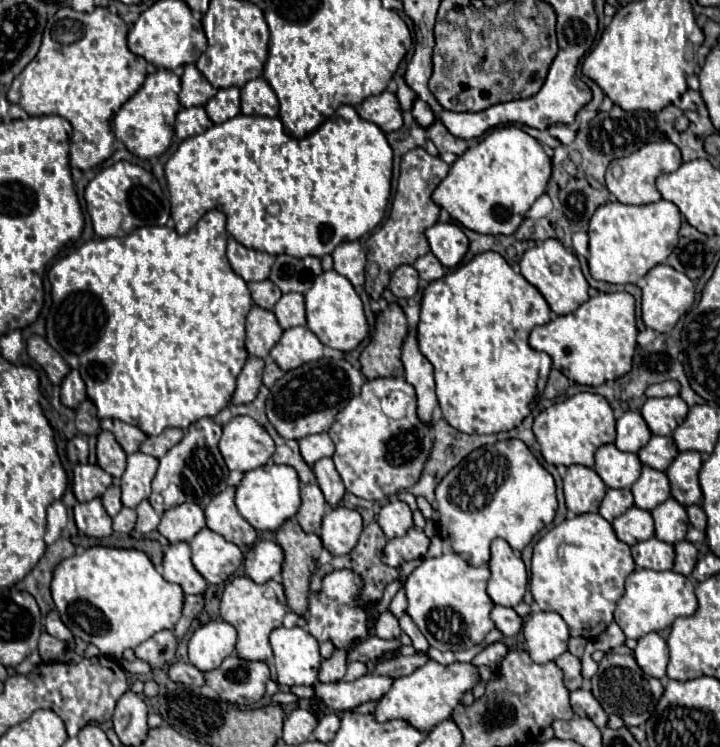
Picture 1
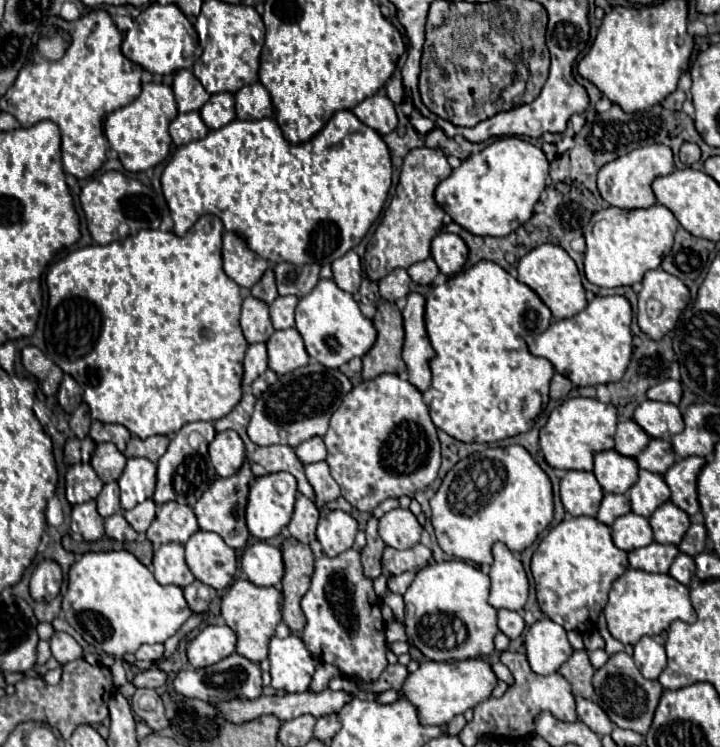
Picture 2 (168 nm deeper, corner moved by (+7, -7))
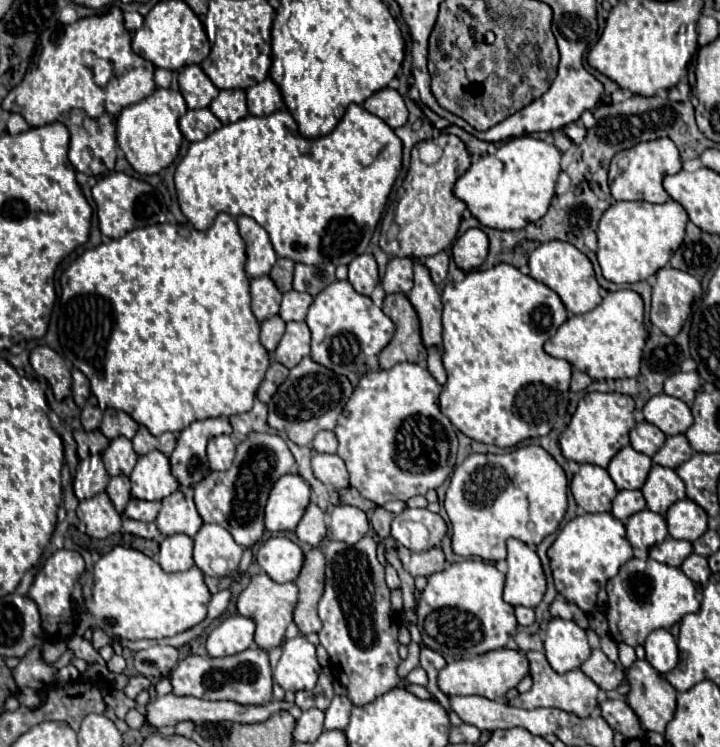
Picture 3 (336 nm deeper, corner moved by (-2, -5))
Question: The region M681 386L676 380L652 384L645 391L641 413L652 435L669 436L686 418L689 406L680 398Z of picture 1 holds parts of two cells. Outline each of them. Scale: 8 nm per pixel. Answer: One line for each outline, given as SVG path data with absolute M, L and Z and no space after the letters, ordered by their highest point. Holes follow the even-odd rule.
M666 380L665 382L652 384L646 388L646 398L671 397L679 395L681 386L676 380Z
M680 395L646 398L641 413L652 435L669 436L686 418L689 406Z

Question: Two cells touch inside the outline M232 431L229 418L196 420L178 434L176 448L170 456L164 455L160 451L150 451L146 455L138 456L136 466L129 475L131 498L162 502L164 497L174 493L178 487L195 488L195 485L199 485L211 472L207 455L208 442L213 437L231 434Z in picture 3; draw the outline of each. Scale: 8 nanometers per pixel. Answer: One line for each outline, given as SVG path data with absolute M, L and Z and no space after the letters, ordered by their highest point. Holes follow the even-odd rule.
M218 417L196 420L178 434L176 448L169 456L169 461L172 476L176 478L179 487L195 488L195 485L199 485L204 478L208 477L211 472L207 455L208 442L213 437L231 434L232 431L229 418Z
M160 451L138 456L129 479L131 498L137 500L162 502L179 487L172 476L169 456Z

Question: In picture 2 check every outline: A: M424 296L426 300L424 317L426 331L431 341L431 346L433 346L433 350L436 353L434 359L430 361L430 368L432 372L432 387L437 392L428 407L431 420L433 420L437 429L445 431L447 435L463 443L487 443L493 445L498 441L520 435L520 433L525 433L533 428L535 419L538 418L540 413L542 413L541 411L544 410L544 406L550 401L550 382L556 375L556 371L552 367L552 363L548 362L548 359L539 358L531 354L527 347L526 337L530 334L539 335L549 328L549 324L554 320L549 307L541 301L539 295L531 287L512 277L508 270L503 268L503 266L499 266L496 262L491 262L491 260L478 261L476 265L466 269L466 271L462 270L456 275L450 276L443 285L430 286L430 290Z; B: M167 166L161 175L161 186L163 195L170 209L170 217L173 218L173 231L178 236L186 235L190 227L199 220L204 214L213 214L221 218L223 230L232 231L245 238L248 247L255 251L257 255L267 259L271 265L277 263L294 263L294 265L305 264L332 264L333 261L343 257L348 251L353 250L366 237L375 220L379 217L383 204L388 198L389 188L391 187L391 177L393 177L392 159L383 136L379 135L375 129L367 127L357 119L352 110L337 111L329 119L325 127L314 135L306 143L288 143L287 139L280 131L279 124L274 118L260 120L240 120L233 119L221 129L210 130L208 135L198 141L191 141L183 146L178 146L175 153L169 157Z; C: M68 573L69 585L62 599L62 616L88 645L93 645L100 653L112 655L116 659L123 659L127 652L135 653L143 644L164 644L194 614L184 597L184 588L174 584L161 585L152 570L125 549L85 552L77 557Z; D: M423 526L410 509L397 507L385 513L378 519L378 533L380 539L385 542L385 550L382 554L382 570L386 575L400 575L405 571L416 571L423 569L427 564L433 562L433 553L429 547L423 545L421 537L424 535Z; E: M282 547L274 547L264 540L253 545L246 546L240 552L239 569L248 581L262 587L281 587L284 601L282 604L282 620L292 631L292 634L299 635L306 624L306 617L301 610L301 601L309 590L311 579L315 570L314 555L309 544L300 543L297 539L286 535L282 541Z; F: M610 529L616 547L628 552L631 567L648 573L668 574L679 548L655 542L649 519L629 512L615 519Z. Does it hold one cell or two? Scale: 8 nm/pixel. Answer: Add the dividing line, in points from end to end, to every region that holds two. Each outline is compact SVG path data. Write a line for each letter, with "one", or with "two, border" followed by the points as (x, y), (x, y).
A: one
B: one
C: one
D: two, border (420, 542), (403, 549), (386, 546)
E: two, border (281, 547), (284, 571), (281, 577), (281, 586)
F: two, border (653, 539), (645, 546), (633, 548), (628, 552)

